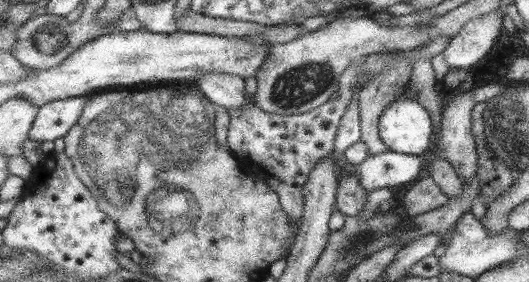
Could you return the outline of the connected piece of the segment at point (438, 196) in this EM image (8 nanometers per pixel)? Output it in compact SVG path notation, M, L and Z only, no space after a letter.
M425 174L409 187L403 197L403 205L405 205L406 213L414 216L439 209L449 200L450 197L441 191L435 180Z

